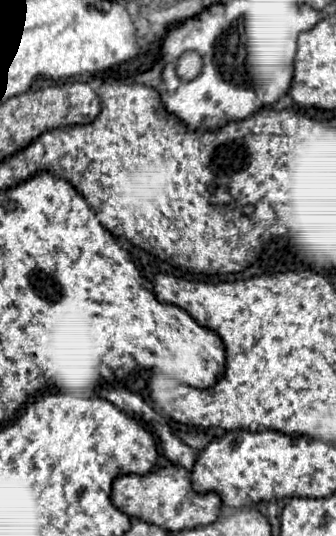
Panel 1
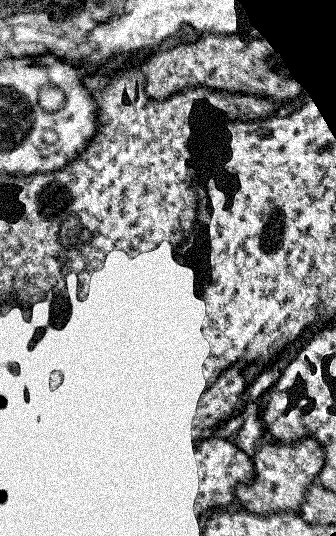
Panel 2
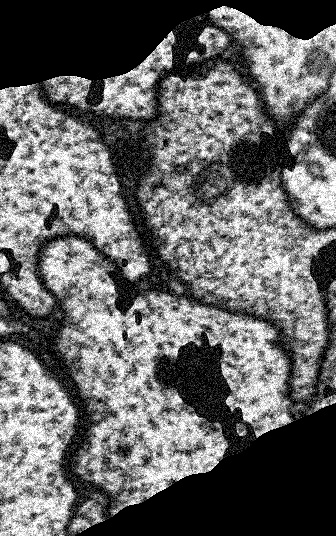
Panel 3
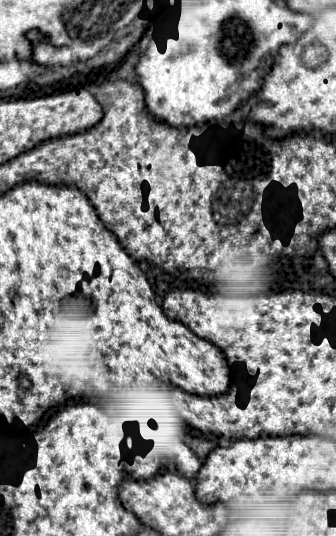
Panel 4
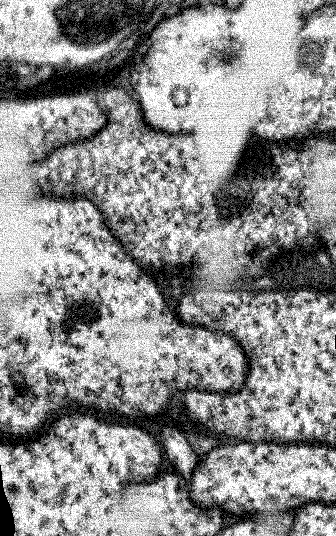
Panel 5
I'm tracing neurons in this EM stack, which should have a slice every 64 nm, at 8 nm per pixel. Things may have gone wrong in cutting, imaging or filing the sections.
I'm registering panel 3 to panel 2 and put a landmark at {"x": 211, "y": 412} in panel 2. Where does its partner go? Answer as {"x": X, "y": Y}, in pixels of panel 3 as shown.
{"x": 18, "y": 286}

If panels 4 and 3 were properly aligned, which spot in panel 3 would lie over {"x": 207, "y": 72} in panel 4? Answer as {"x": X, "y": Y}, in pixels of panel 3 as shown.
{"x": 327, "y": 171}

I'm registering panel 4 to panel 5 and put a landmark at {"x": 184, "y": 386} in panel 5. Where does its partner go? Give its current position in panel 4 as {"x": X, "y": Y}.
{"x": 176, "y": 387}

